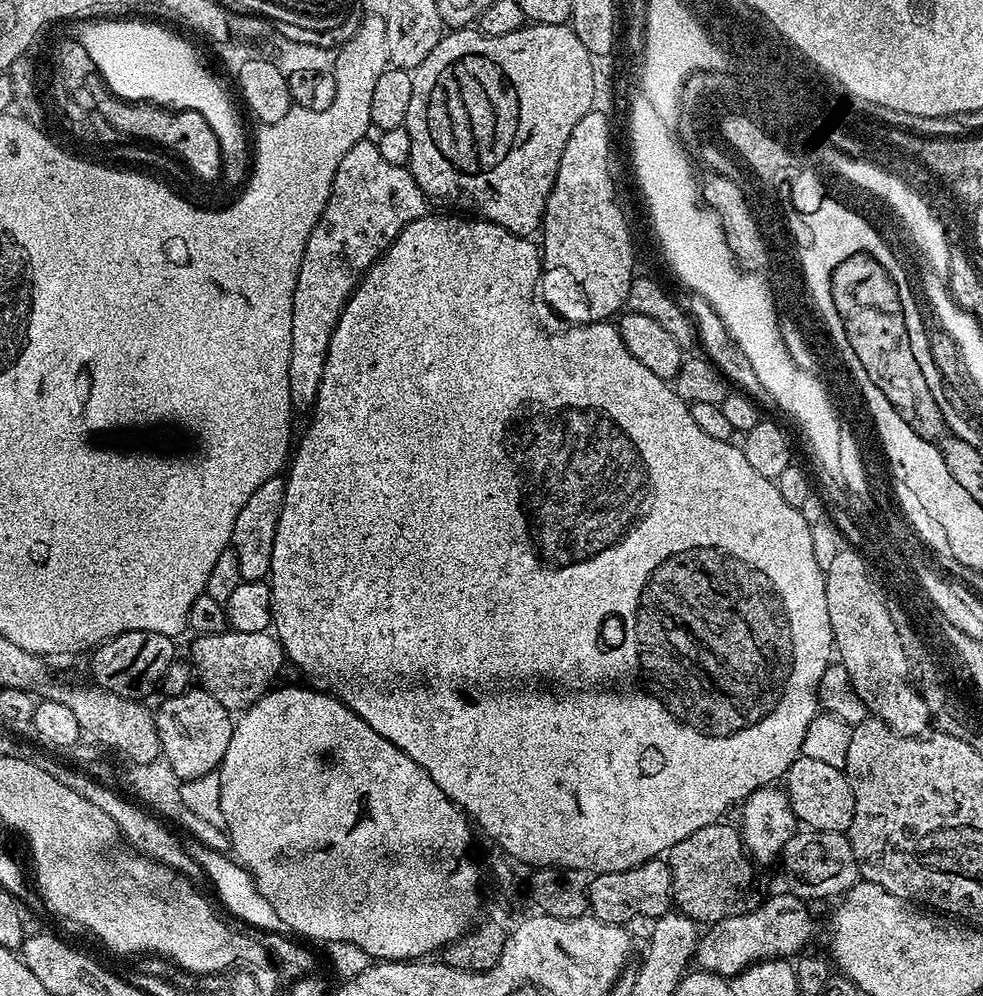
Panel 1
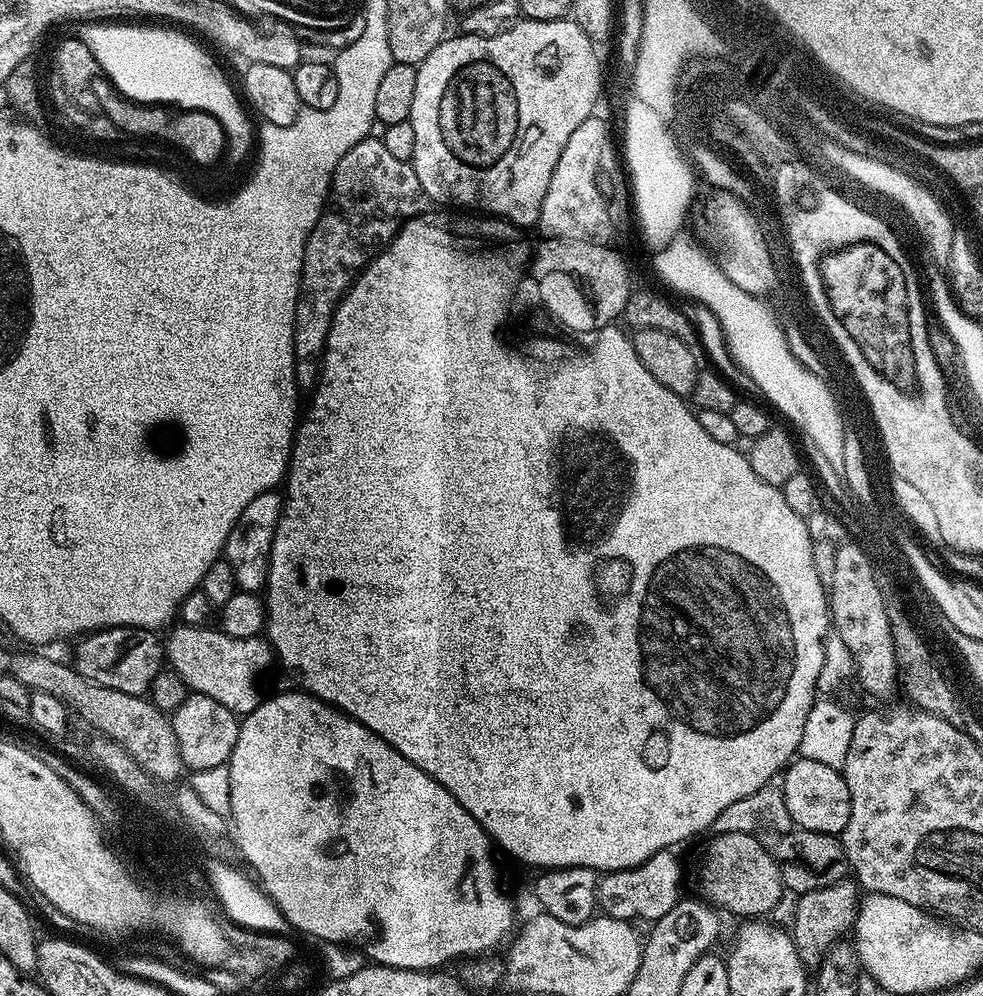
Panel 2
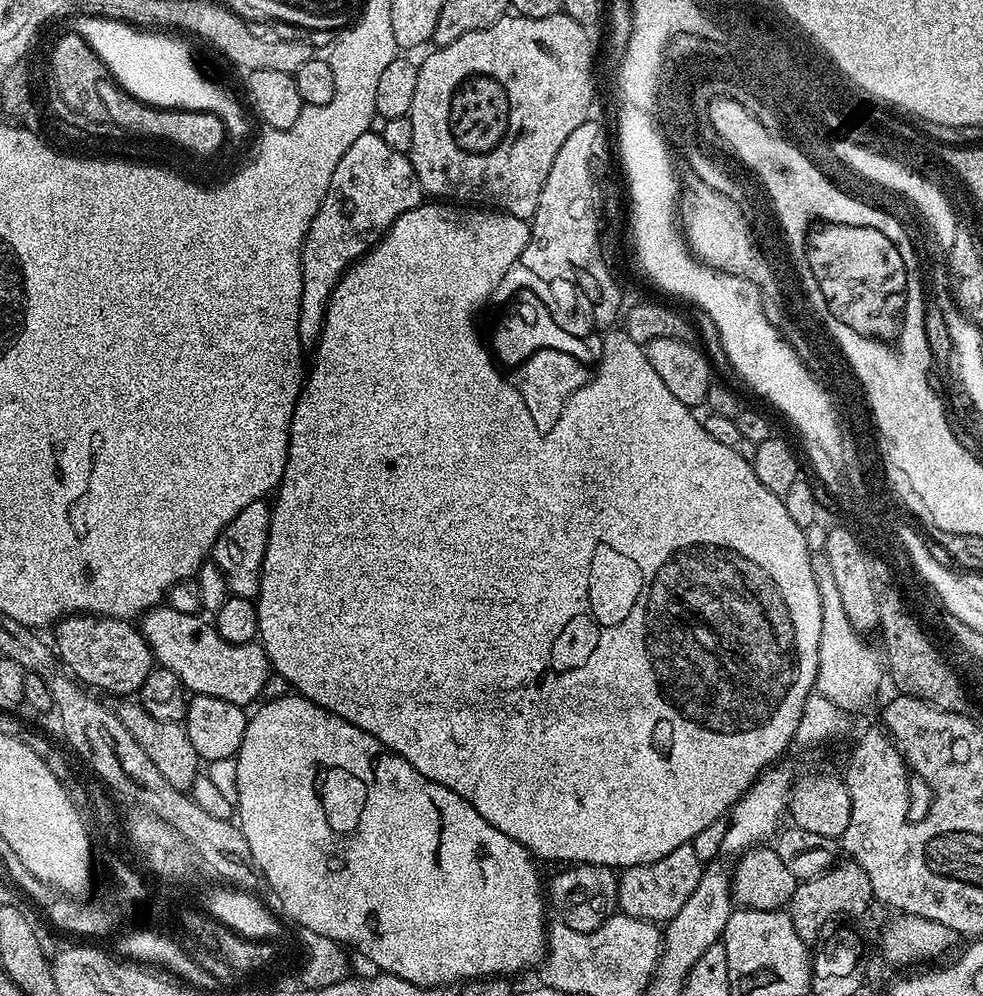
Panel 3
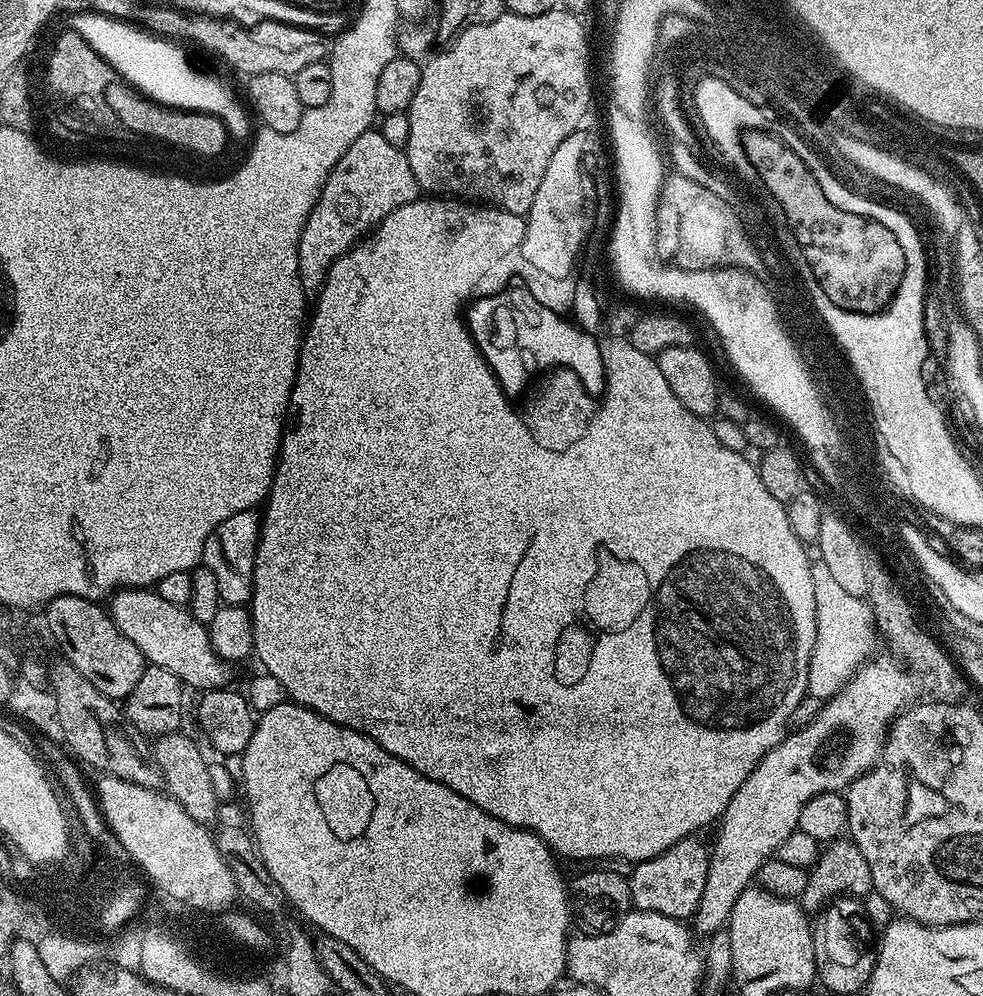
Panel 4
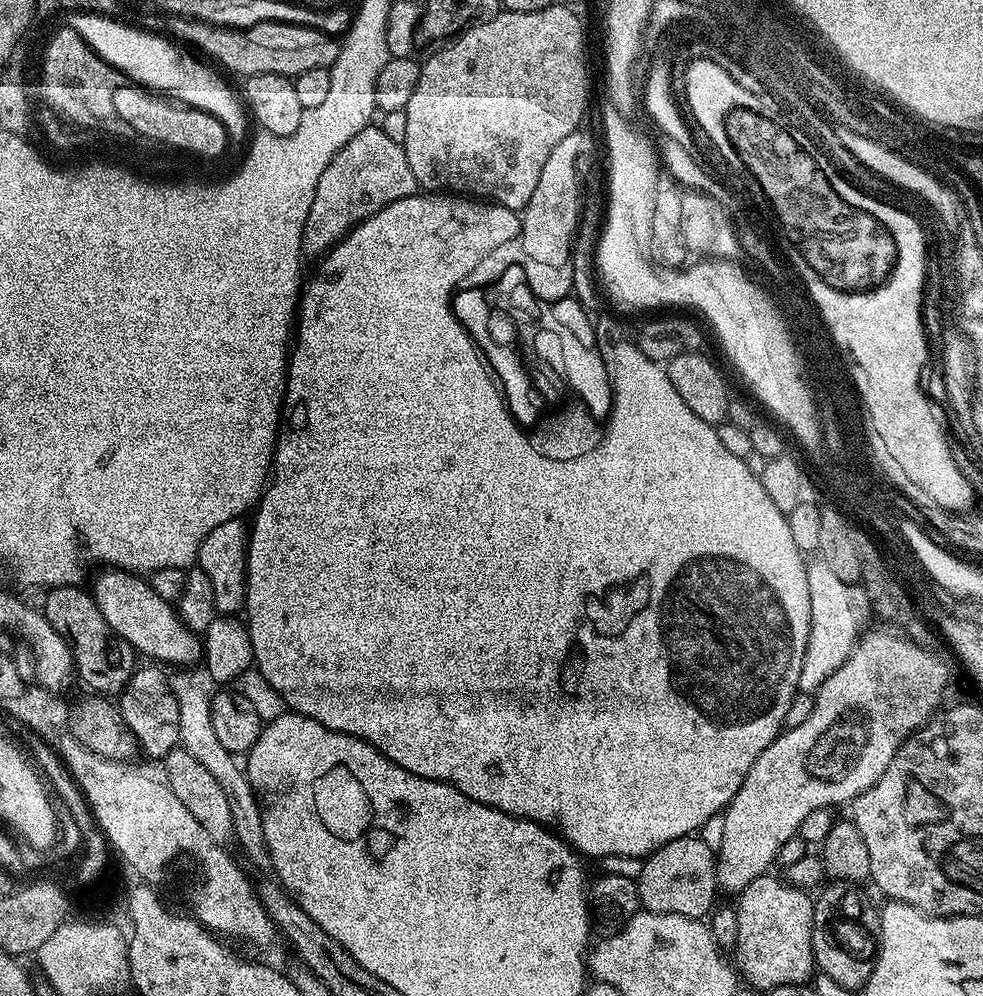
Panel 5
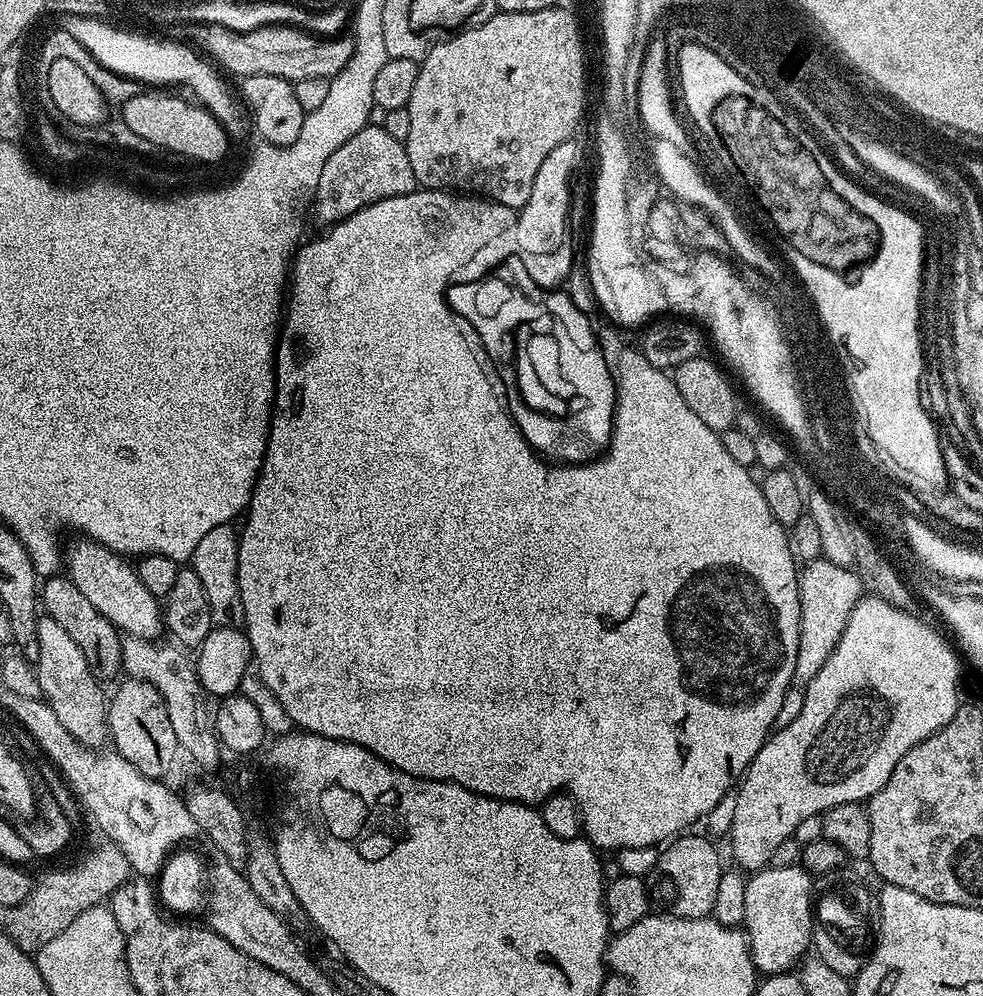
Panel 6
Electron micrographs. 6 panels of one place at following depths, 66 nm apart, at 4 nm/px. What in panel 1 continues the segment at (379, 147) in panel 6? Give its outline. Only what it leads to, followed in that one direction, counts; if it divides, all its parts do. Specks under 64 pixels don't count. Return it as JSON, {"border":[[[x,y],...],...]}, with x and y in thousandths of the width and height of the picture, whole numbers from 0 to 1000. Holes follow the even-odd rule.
{"border":[[[371,139],[364,142],[360,147],[356,147],[356,151],[352,151],[352,155],[348,159],[348,163],[344,163],[344,171],[338,180],[338,190],[334,196],[332,207],[328,211],[328,215],[323,219],[323,223],[319,227],[319,231],[315,231],[315,239],[311,243],[311,251],[307,255],[307,267],[303,271],[303,283],[299,287],[299,299],[297,300],[297,338],[295,339],[295,367],[293,374],[295,376],[295,404],[298,411],[302,415],[312,415],[321,409],[321,401],[323,400],[323,388],[328,388],[328,371],[332,363],[332,355],[336,347],[336,339],[340,335],[340,331],[344,327],[344,319],[348,315],[348,311],[353,307],[354,300],[358,298],[358,294],[362,291],[362,286],[374,276],[375,269],[395,252],[395,249],[409,235],[409,231],[414,225],[421,224],[425,219],[429,219],[436,212],[437,202],[432,197],[431,192],[425,187],[423,180],[419,178],[418,172],[409,166],[401,167],[400,164],[393,163],[389,159],[388,152],[383,143]]]}

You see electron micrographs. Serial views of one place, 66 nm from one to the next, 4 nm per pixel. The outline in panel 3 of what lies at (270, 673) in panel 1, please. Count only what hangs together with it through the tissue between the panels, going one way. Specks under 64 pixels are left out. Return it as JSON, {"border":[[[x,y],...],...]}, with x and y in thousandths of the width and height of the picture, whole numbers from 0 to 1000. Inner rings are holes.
{"border":[[[160,608],[146,615],[140,630],[153,649],[158,666],[169,673],[177,673],[192,696],[226,701],[245,709],[259,708],[269,698],[275,676],[268,649],[263,645],[230,645],[220,636],[219,630],[208,628],[207,620],[203,616],[185,616],[170,608]]]}

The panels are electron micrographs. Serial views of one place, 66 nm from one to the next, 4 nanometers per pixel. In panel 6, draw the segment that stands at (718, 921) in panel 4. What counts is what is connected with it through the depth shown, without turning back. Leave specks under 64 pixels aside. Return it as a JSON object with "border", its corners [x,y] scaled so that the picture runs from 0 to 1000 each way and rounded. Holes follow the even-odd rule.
{"border":[[[883,602],[882,605],[876,606],[871,611],[870,617],[867,618],[867,624],[863,629],[863,635],[857,636],[857,641],[852,649],[840,661],[836,673],[828,677],[828,681],[817,692],[819,707],[812,716],[812,721],[808,722],[799,731],[789,731],[777,744],[777,748],[769,753],[769,760],[761,766],[760,775],[756,776],[755,782],[751,787],[751,794],[748,796],[749,808],[745,811],[745,859],[750,863],[752,870],[757,873],[772,873],[782,866],[787,857],[787,853],[796,845],[807,842],[812,827],[817,822],[825,819],[834,819],[842,812],[852,809],[854,807],[870,807],[872,805],[882,805],[890,795],[897,793],[914,765],[934,745],[946,741],[954,733],[958,733],[970,721],[970,717],[979,709],[977,703],[977,670],[979,669],[978,660],[968,661],[968,656],[964,655],[960,647],[949,639],[944,632],[936,630],[931,622],[924,621],[924,618],[916,617],[903,607],[896,606],[894,603]]]}

